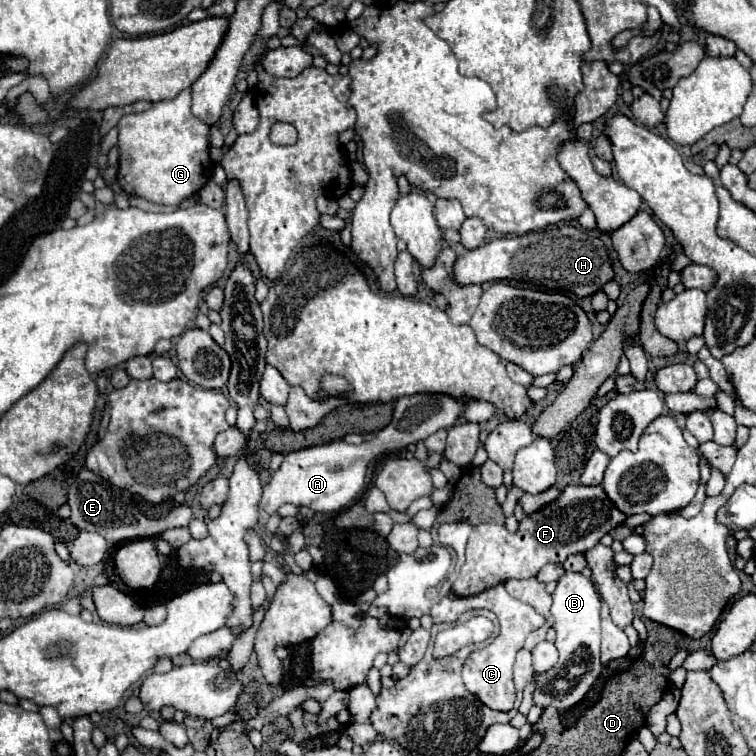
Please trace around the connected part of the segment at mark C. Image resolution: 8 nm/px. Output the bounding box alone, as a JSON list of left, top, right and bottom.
[462,584,546,710]

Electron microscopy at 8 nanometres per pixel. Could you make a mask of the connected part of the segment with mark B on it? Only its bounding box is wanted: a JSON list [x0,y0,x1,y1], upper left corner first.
[534,572,602,710]

